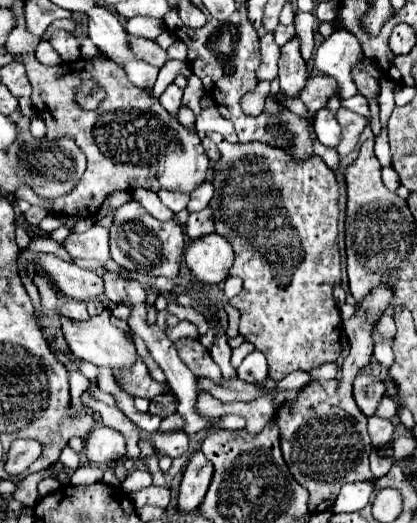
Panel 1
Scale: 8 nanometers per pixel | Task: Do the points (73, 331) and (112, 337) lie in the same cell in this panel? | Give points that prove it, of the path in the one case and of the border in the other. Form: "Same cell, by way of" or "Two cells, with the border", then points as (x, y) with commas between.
Same cell, by way of (92, 331)

